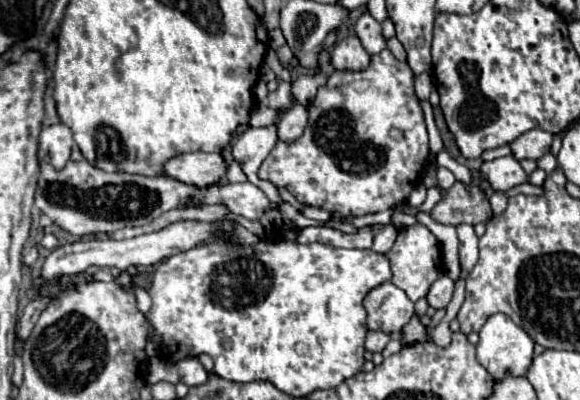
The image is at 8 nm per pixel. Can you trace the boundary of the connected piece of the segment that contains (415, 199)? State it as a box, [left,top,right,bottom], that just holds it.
[406,184,426,208]

